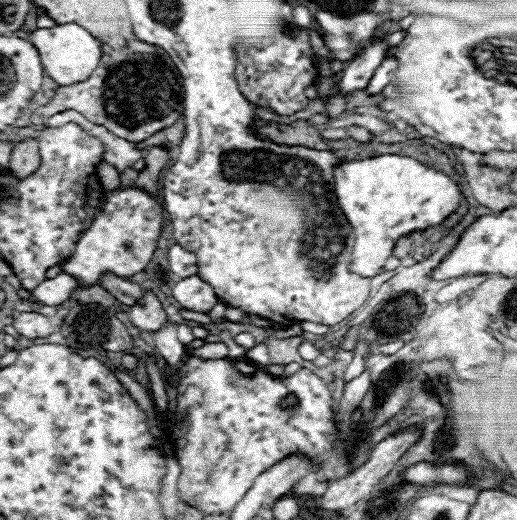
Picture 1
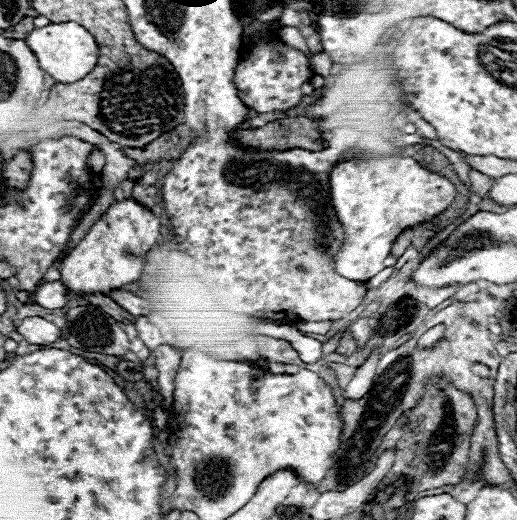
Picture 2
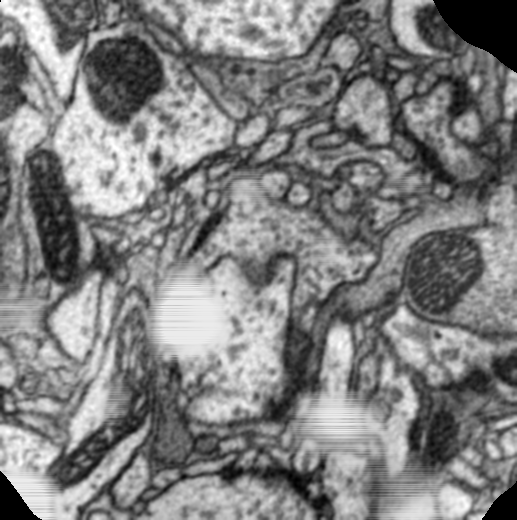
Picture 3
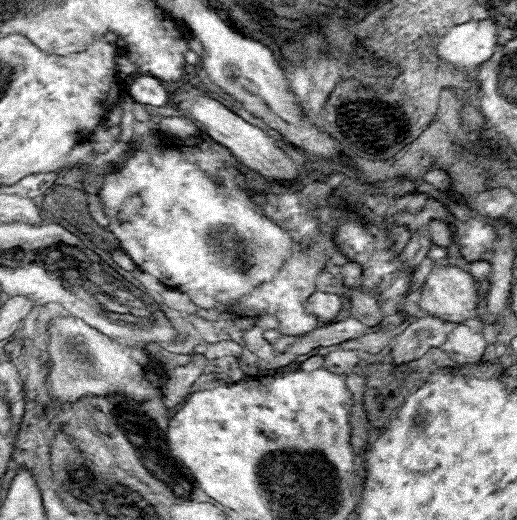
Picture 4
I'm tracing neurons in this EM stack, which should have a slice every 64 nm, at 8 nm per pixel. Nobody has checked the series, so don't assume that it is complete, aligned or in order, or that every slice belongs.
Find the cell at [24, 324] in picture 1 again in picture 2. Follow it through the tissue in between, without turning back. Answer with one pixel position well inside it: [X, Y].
[36, 331]

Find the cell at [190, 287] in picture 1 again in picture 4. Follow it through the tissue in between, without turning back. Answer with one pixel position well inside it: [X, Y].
[325, 306]

